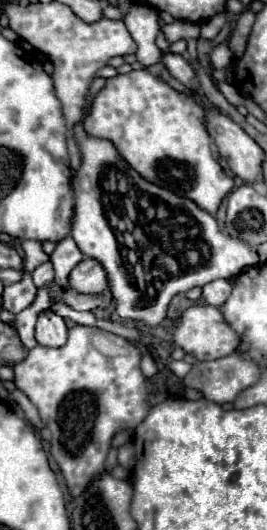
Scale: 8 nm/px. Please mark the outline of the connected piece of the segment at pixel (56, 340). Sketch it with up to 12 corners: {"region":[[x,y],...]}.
{"region":[[44,310],[36,324],[36,342],[60,348],[66,322]]}

